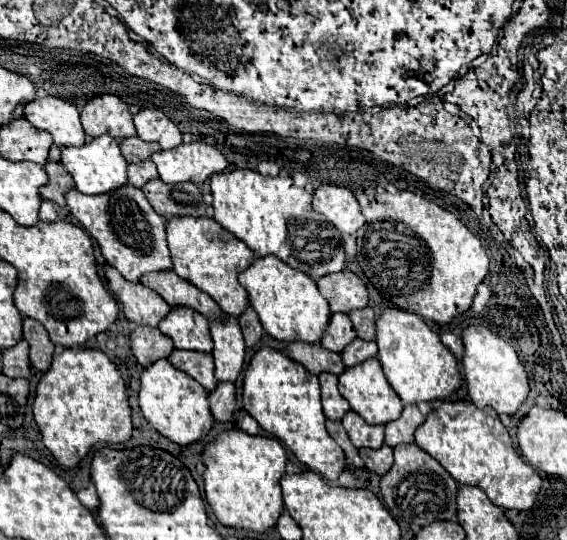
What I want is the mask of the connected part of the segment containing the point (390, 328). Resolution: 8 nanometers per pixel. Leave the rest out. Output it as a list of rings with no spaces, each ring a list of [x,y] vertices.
[[[396,307],[380,311],[376,319],[376,343],[384,375],[404,405],[448,397],[462,383],[456,357],[442,345],[438,333],[434,333],[430,325],[414,313]]]

